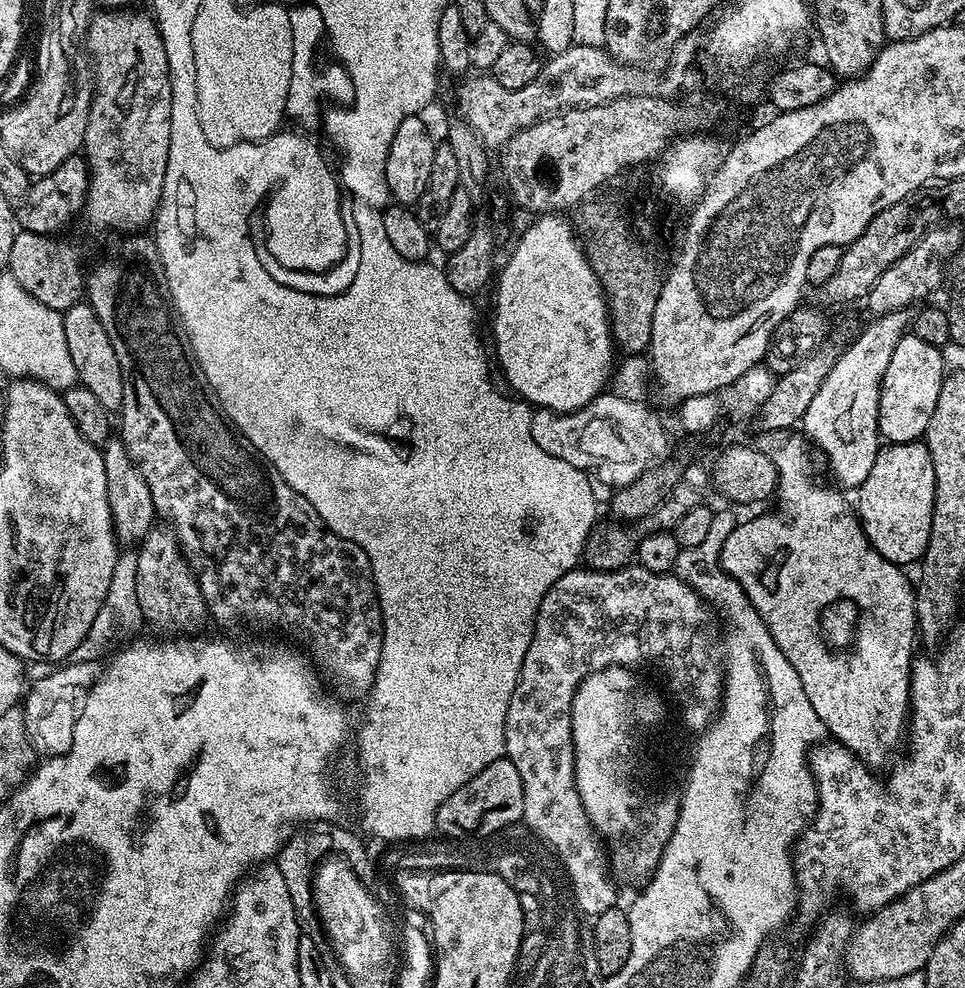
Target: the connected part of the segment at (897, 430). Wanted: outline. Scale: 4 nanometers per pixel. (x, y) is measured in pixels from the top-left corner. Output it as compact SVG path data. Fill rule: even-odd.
M911 334L904 335L894 346L894 354L890 354L890 366L886 366L886 374L880 383L880 417L878 426L880 435L888 444L905 444L923 437L930 426L930 418L934 418L934 406L938 406L938 394L942 390L942 382L946 375L943 351L939 347L924 342Z

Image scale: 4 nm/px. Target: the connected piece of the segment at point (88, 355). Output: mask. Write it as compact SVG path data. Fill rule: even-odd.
M81 302L70 306L63 313L66 330L66 346L70 350L70 358L74 362L74 370L79 383L102 402L102 406L110 414L119 413L124 397L124 379L122 366L118 362L118 354L114 354L114 345L110 342L110 334L106 334L106 326L97 318L92 305Z

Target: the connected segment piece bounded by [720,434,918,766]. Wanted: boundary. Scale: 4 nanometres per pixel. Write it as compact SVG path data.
M776 434L768 442L770 454L773 456L776 467L776 490L775 499L780 499L780 504L784 507L784 516L756 516L753 520L737 523L736 528L726 540L726 546L722 546L720 551L720 564L728 571L728 575L733 576L737 583L742 586L746 598L758 610L770 638L782 650L786 656L786 662L798 670L798 678L802 678L802 690L806 690L806 698L810 698L810 706L814 706L814 714L823 722L827 735L843 748L849 748L853 754L864 761L869 766L880 764L896 748L896 743L901 743L906 732L906 721L910 715L910 705L908 703L908 678L912 674L912 662L914 651L908 645L908 640L917 639L918 629L916 626L916 594L914 584L908 581L908 576L903 567L894 562L890 562L868 541L868 535L864 532L864 526L860 523L859 515L848 508L848 500L843 491L835 487L827 488L824 484L815 484L808 471L812 468L812 456L808 453L810 444L803 435L797 434Z

